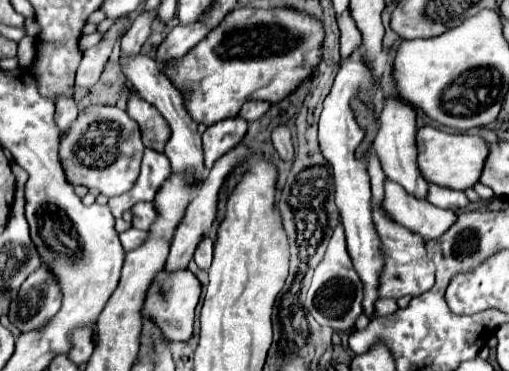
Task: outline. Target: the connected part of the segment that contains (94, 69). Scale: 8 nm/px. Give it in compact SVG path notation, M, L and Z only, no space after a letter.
M129 20L117 22L113 28L109 28L109 30L105 32L105 38L103 38L97 46L85 50L83 60L81 60L81 66L79 66L79 70L77 70L77 88L89 92L89 90L99 82L99 78L101 78L101 74L103 74L103 68L105 68L109 56L111 56L113 44L115 44L115 40L117 40L117 32L119 32L125 24L129 24Z

